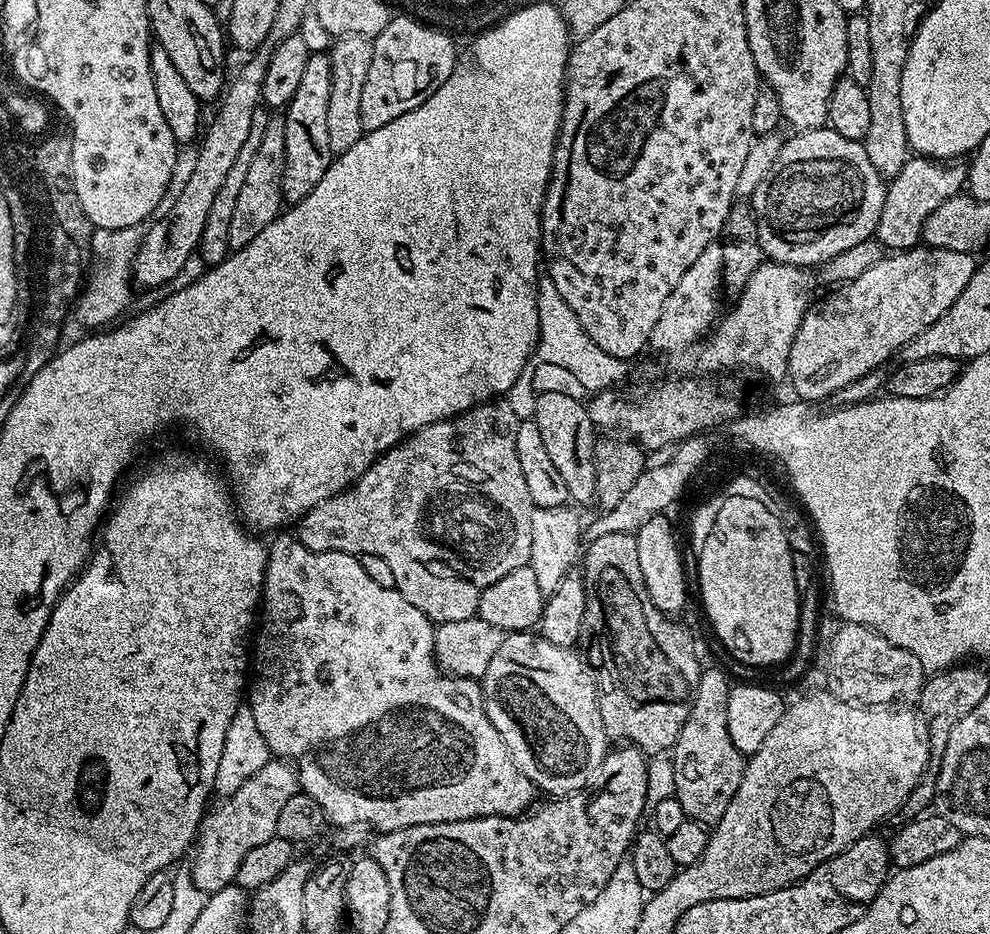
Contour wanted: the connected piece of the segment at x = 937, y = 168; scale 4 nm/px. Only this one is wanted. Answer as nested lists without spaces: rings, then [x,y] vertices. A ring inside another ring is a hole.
[[[913,155],[896,176],[887,181],[884,189],[882,218],[878,218],[875,239],[892,252],[907,252],[917,247],[924,235],[924,223],[942,202],[961,195],[968,178],[968,169],[960,162],[929,160],[927,156]]]

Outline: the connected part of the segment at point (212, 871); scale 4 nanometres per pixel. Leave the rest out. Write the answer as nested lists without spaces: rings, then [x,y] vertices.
[[[272,758],[234,795],[221,799],[221,804],[216,809],[213,807],[200,821],[191,853],[192,885],[205,894],[211,894],[233,884],[238,866],[242,866],[242,858],[246,858],[256,846],[262,846],[262,842],[270,842],[276,837],[278,814],[282,814],[282,806],[286,806],[297,791],[296,769],[279,758]]]

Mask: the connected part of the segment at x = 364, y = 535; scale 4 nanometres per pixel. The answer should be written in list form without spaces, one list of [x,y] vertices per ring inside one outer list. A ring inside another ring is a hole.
[[[504,402],[479,404],[477,408],[471,408],[453,420],[434,422],[405,440],[401,440],[387,452],[381,452],[380,457],[366,470],[366,474],[358,477],[352,487],[314,506],[305,516],[300,517],[294,528],[295,539],[306,550],[314,552],[345,552],[351,556],[382,558],[382,562],[386,562],[386,566],[390,566],[390,570],[394,573],[396,589],[402,594],[402,598],[406,598],[410,606],[420,610],[433,625],[462,622],[464,619],[475,617],[476,607],[486,588],[494,586],[498,578],[506,578],[506,574],[525,567],[530,558],[530,522],[534,505],[526,490],[526,480],[522,478],[522,468],[518,466],[516,454],[518,416],[515,416],[506,405],[500,403]]]

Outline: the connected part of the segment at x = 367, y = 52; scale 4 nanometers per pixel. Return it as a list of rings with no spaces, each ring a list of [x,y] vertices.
[[[341,36],[331,41],[330,58],[330,106],[326,106],[328,141],[333,157],[346,154],[365,130],[362,126],[362,86],[366,86],[366,74],[370,71],[372,40],[366,36]]]

